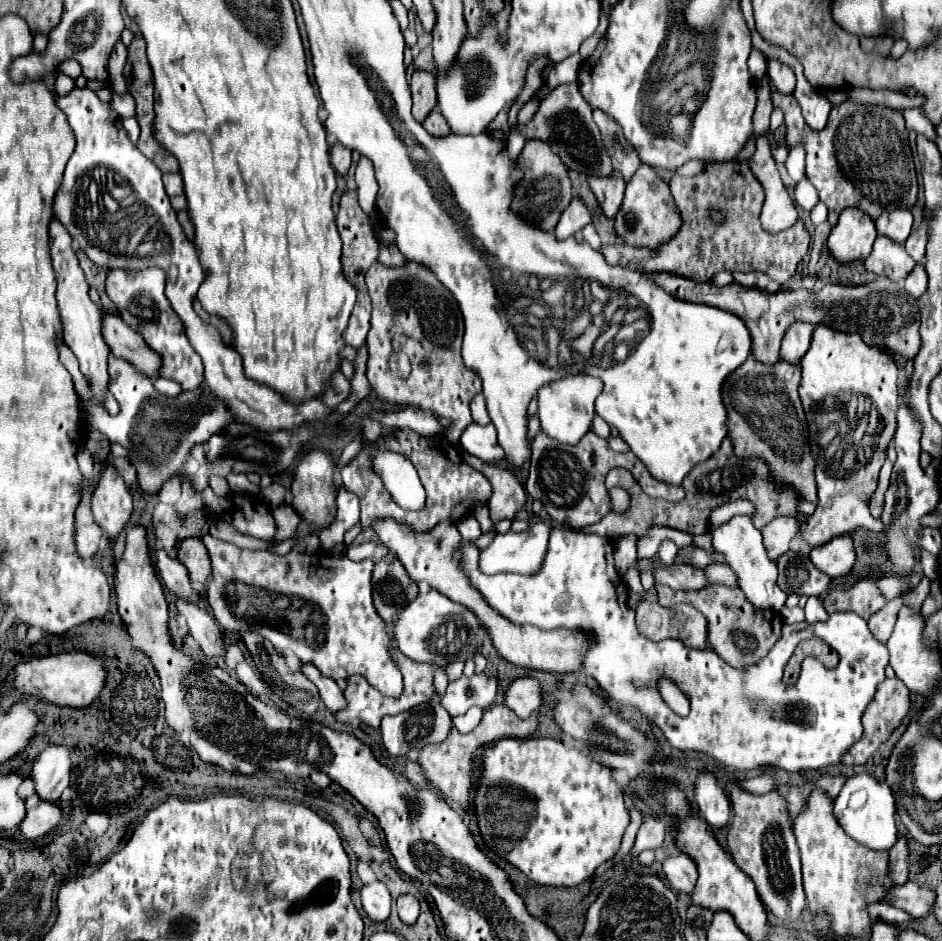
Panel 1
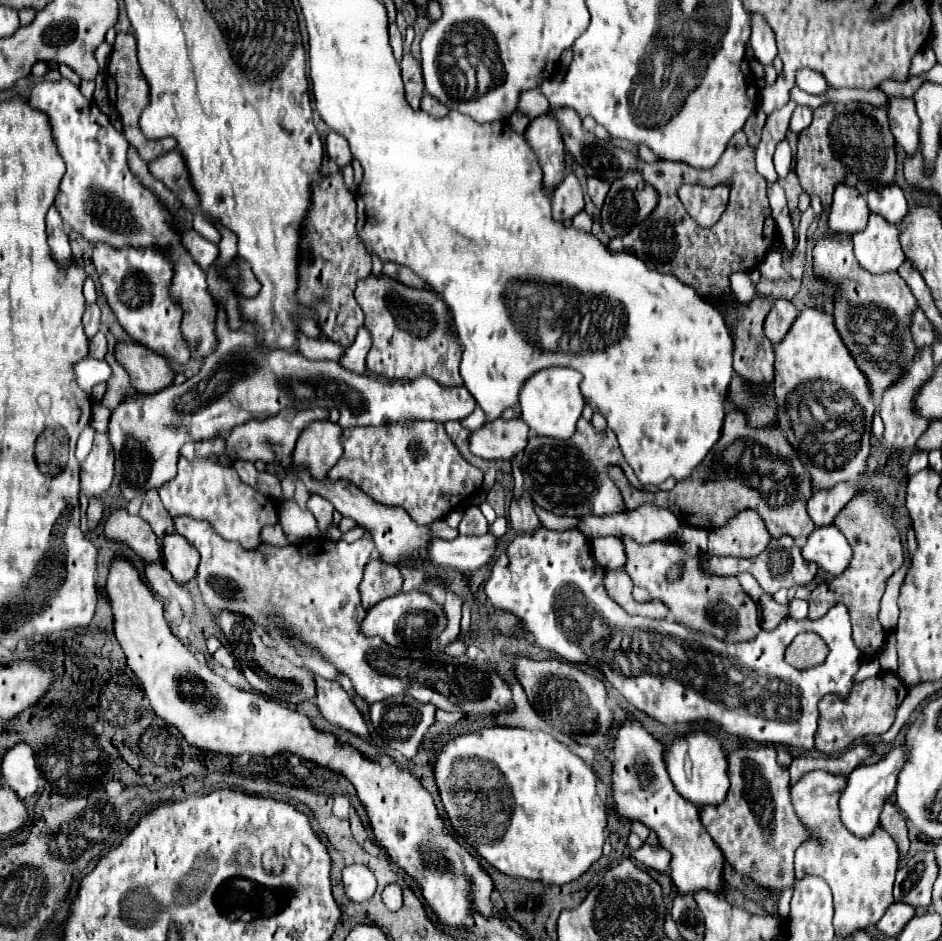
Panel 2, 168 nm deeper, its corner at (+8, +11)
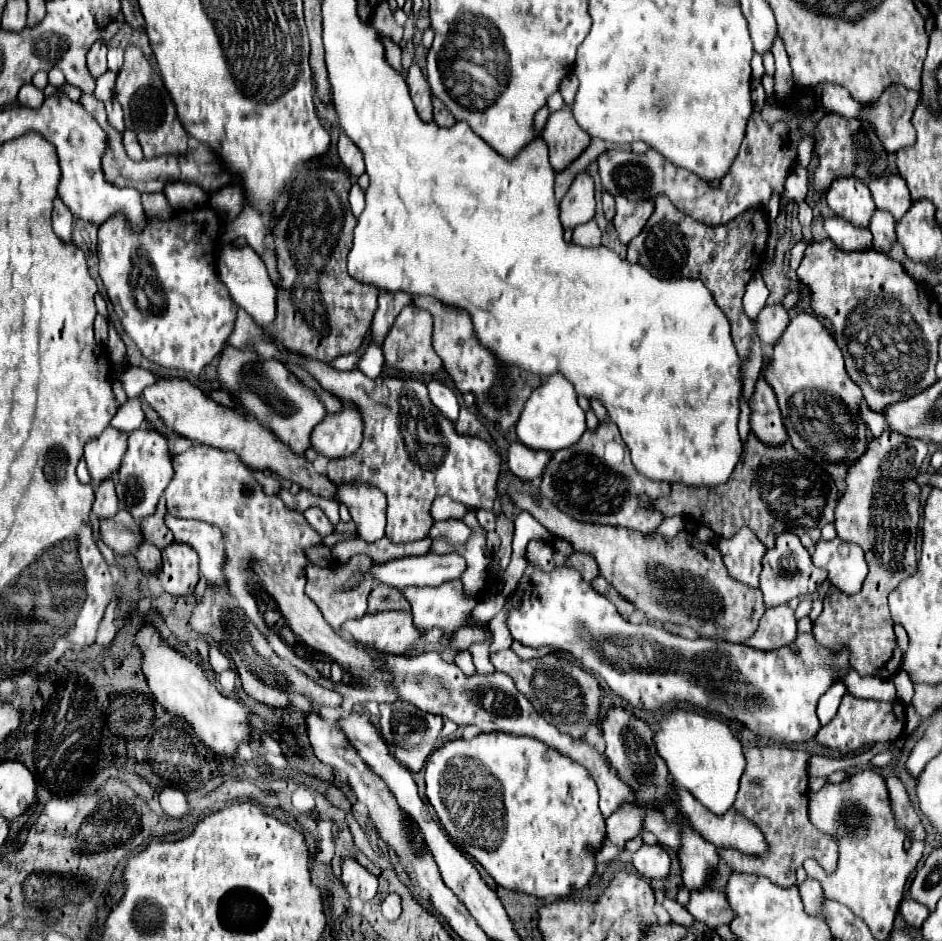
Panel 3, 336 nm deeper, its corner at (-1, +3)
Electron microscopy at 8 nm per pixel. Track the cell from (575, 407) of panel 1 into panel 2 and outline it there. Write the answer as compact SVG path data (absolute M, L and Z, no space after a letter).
M543 368L535 372L531 378L527 378L525 386L519 394L519 406L521 406L521 420L537 434L537 436L549 436L549 438L571 438L575 432L575 424L581 416L581 410L585 406L585 400L579 390L581 374L573 368Z

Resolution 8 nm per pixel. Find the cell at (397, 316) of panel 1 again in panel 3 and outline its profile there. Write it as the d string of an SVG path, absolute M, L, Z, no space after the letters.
M414 304L404 306L404 310L398 314L394 326L390 328L382 350L384 350L384 366L386 368L396 368L398 372L404 374L438 374L442 370L442 360L434 352L432 346L432 314L426 310L416 308Z

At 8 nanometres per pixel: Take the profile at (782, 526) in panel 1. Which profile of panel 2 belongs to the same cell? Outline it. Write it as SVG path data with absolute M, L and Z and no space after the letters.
M753 510L737 512L725 526L709 532L711 556L757 556L771 540L763 520Z

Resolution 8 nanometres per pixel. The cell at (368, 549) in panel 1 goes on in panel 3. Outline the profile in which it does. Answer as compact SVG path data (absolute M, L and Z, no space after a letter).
M338 484L338 500L348 506L352 520L356 522L356 532L366 542L380 540L384 536L386 526L386 498L378 488L366 484Z

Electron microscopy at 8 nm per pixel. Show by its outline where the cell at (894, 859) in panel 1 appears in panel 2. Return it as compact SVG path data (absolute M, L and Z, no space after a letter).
M891 798L885 800L885 806L883 806L883 812L881 812L879 822L881 822L881 826L883 826L883 828L893 836L893 840L899 844L901 856L905 856L907 850L909 850L907 824L905 824L905 818L901 816L901 812L897 810L897 806L893 804Z

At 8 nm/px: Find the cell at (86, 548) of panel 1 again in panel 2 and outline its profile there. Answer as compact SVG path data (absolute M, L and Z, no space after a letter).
M89 498L89 508L87 508L87 520L89 528L95 528L97 522L103 516L103 500L101 498Z

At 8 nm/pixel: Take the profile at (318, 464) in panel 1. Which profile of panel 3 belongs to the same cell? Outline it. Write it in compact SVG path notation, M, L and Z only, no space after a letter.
M344 408L340 414L328 414L312 430L312 448L326 458L338 460L352 456L362 442L362 416L358 408Z

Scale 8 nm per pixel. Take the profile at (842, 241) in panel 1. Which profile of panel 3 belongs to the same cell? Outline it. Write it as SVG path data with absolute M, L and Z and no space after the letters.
M836 180L826 192L830 210L858 228L866 228L876 212L876 204L866 184L860 180Z

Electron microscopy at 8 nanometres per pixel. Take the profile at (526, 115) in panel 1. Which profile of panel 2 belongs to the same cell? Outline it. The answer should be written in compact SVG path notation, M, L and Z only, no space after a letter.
M535 88L535 90L521 94L521 102L519 102L517 110L529 114L529 118L535 118L549 110L549 100L543 96L543 92L539 88Z

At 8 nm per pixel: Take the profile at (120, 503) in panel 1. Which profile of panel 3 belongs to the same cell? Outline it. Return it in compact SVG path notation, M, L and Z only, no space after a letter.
M106 428L98 438L90 440L84 446L84 460L96 486L108 478L114 478L114 474L118 472L122 456L126 452L126 436L128 434L124 432Z

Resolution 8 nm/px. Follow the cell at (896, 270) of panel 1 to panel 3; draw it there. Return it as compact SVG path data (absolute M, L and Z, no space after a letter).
M876 210L876 214L872 216L870 222L870 232L872 232L872 248L878 252L888 252L892 248L892 244L896 242L896 232L894 232L896 222L892 220L890 212L880 212Z

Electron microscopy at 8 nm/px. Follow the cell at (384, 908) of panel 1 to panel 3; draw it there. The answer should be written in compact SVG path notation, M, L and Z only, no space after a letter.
M346 858L342 864L342 882L344 888L348 886L348 894L352 898L362 898L372 900L376 896L376 888L378 888L378 880L374 874L370 874L364 866L360 866L354 858Z

